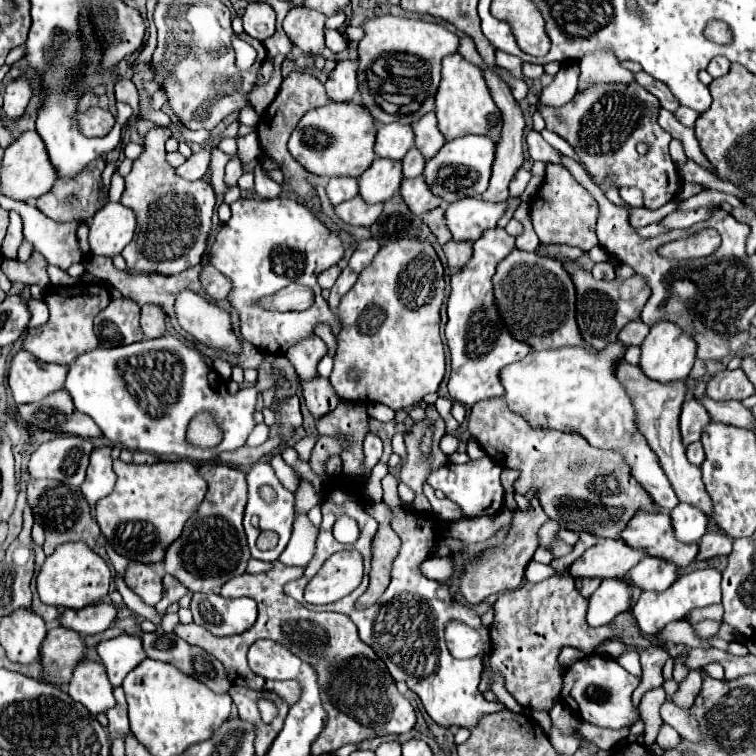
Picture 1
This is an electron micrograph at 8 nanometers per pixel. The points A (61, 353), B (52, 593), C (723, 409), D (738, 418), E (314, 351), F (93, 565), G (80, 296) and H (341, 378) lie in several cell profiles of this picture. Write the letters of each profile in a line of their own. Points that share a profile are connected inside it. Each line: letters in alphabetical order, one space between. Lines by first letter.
A G
B F
C D
E
H

